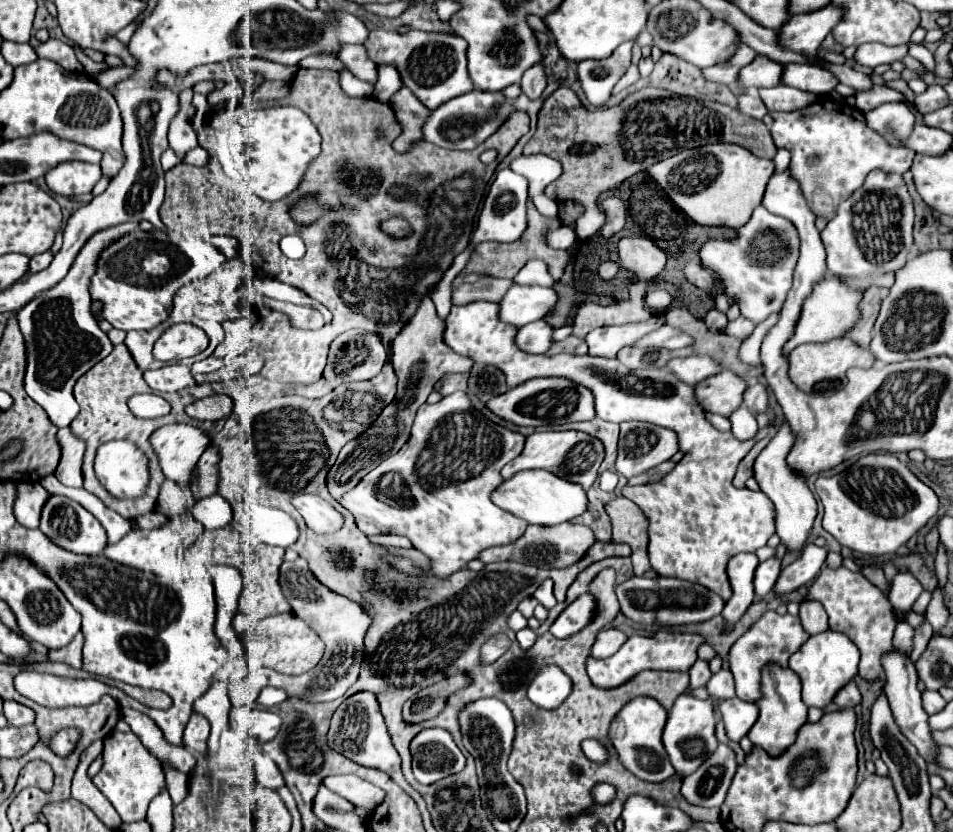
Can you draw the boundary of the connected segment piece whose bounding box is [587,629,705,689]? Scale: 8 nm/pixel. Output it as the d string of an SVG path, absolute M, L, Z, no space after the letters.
M659 629L653 637L641 637L631 635L621 649L609 657L609 659L593 659L589 657L587 673L591 677L591 683L599 689L615 689L625 685L629 679L633 679L637 673L653 669L653 671L683 671L687 673L691 665L697 661L697 649L705 639L697 633L679 633L679 631L665 631Z

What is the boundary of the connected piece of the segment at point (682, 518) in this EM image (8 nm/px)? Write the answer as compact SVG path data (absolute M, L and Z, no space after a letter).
M473 301L467 305L453 307L447 321L445 321L445 343L459 355L465 355L473 361L485 361L497 365L505 377L509 387L517 387L529 379L535 377L567 377L571 381L577 381L579 385L585 385L593 391L595 397L595 411L599 419L605 421L647 421L657 423L661 427L673 429L679 437L679 451L683 451L683 459L675 465L675 469L665 475L657 483L647 485L625 485L623 495L637 503L645 515L649 517L649 559L651 567L663 575L663 577L679 577L685 581L693 581L699 585L705 585L707 589L713 589L719 593L725 601L731 597L731 585L727 579L727 563L733 555L741 551L757 551L759 547L767 545L769 537L775 533L775 507L765 493L751 491L751 489L737 489L733 487L733 475L739 465L739 461L749 453L751 445L755 445L768 435L769 427L773 426L775 418L771 410L769 426L759 429L757 435L749 441L737 441L733 433L723 433L715 429L705 419L705 409L695 399L695 385L687 385L679 381L669 369L637 369L629 371L625 365L621 365L617 359L605 359L605 357L591 357L591 355L531 355L517 347L515 335L517 327L509 325L499 319L499 307L497 303L489 301Z

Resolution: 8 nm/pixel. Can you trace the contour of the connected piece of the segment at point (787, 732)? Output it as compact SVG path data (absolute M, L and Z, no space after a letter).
M767 665L763 669L763 699L759 705L759 719L749 731L749 739L755 747L761 747L769 757L779 757L797 739L797 731L807 721L807 705L801 699L801 681L791 669L781 669L779 665Z

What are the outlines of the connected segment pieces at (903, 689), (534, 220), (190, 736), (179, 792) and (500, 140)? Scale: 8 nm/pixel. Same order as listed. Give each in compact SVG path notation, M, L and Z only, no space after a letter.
M891 651L887 653L887 657L883 657L883 665L885 665L885 695L889 701L889 707L893 711L893 717L901 729L901 733L915 745L918 753L929 763L935 763L937 745L933 741L929 723L927 723L927 713L921 705L921 691L917 689L917 671L915 665L909 661L909 657Z
M528 198L527 205L527 231L523 233L521 239L513 241L513 243L481 243L477 245L477 249L473 251L467 267L465 267L465 273L471 273L471 271L477 271L477 273L485 273L485 275L493 275L493 277L515 277L519 273L519 269L529 261L529 259L543 259L547 261L549 269L551 269L551 275L555 279L561 279L563 275L563 269L567 267L569 263L569 257L565 251L557 251L557 249L551 249L547 245L547 239L545 239L545 233L548 229L556 229L560 227L558 218L547 218L542 216L533 205L532 201Z
M193 711L191 719L189 719L187 727L185 727L185 747L195 757L199 757L201 753L205 753L207 737L209 737L209 721L203 715Z
M161 763L163 765L163 771L165 771L165 779L167 779L167 789L169 789L169 795L173 799L173 803L181 803L185 797L187 797L187 783L189 783L189 775L187 773L181 773L177 769L173 769L169 763Z
M515 111L513 117L505 121L505 125L501 125L501 129L491 137L491 147L495 147L501 153L499 159L503 159L527 131L529 131L527 113Z

